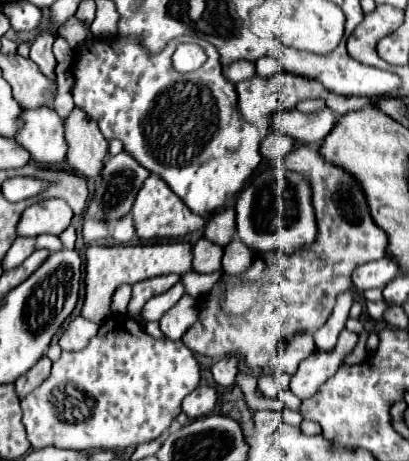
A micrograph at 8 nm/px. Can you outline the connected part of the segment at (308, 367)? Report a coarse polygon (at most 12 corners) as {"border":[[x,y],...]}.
{"border":[[343,329],[331,351],[313,351],[291,377],[299,399],[343,365],[357,333]]}

